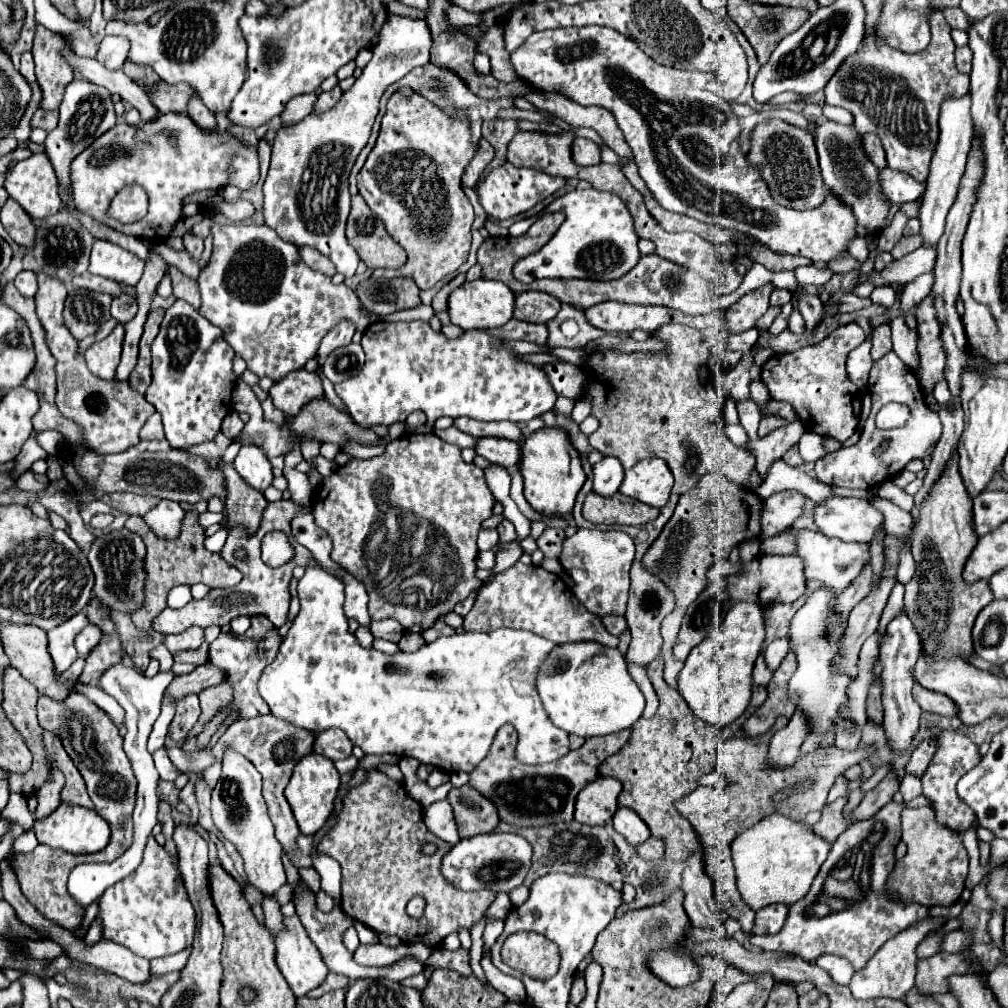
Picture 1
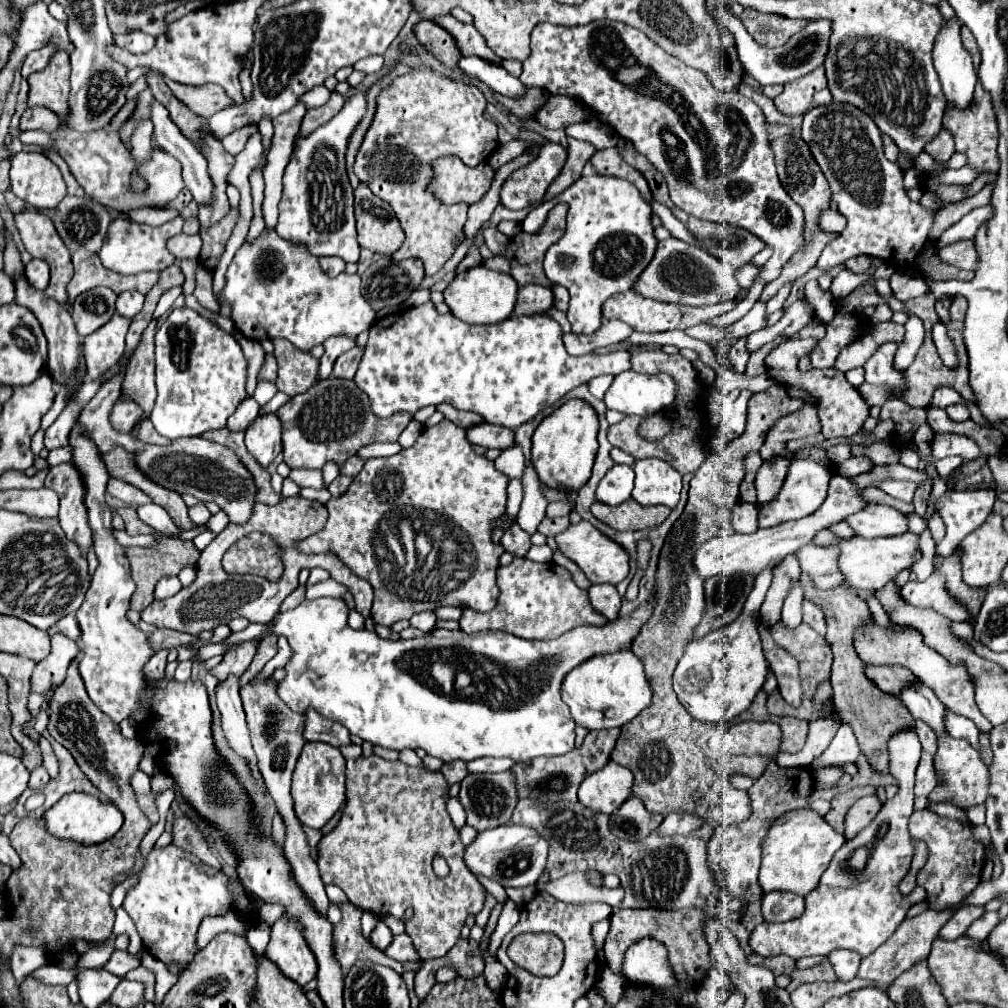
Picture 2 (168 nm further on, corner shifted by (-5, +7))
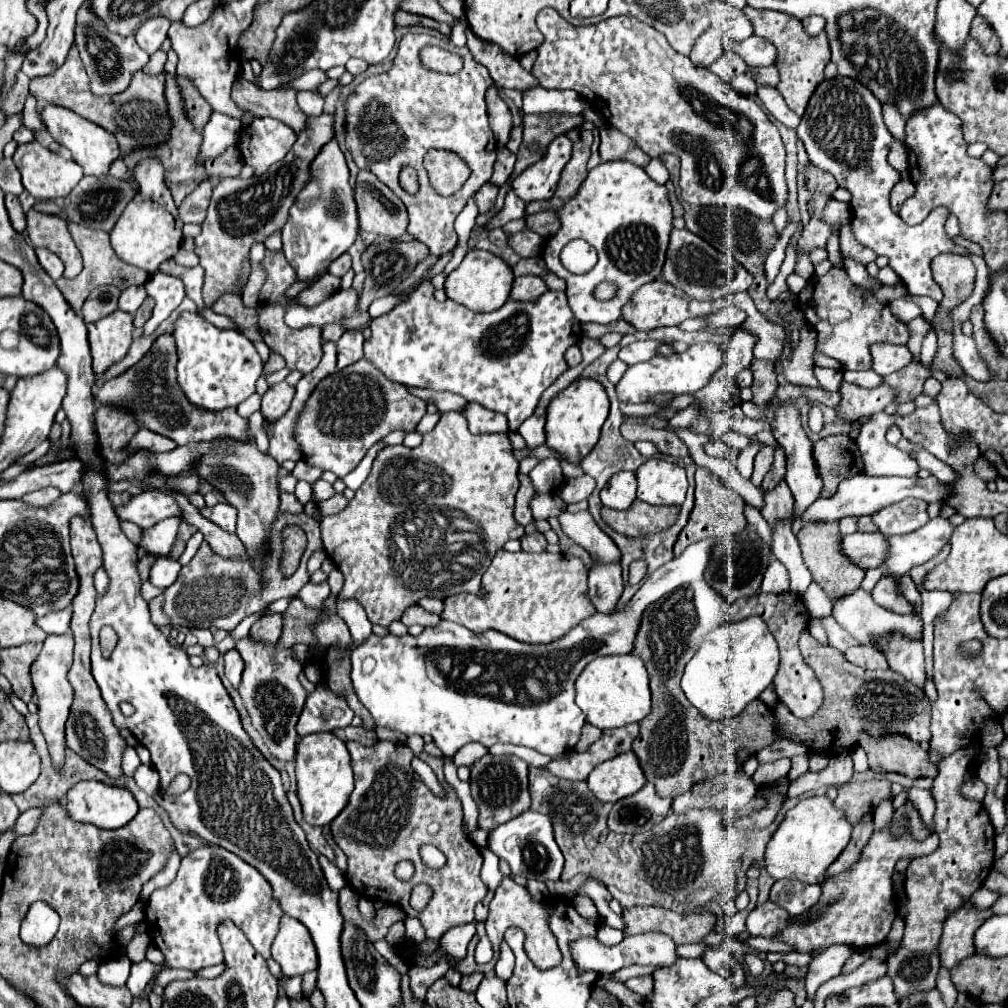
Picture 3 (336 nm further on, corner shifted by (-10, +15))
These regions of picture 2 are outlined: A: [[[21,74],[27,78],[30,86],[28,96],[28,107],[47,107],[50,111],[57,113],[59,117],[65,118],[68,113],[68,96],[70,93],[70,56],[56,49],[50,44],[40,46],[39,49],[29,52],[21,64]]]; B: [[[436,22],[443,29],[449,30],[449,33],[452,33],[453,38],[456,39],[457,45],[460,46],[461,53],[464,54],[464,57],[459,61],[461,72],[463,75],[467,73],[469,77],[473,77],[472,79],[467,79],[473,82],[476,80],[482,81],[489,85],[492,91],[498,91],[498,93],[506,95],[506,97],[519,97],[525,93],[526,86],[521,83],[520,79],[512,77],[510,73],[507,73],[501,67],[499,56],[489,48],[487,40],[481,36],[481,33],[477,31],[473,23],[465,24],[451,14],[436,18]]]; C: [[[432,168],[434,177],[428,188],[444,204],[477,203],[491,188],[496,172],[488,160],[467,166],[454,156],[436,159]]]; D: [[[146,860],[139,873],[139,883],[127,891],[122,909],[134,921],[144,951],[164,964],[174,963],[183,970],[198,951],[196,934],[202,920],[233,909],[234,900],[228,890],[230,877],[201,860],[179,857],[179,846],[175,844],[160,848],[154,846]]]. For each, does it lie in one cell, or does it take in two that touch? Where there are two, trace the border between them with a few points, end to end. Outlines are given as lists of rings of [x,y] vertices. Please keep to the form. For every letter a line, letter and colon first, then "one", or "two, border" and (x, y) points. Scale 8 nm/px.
A: two, border (56, 52), (40, 70), (33, 72), (27, 78)
B: two, border (464, 56), (473, 54), (499, 64)
C: one
D: one

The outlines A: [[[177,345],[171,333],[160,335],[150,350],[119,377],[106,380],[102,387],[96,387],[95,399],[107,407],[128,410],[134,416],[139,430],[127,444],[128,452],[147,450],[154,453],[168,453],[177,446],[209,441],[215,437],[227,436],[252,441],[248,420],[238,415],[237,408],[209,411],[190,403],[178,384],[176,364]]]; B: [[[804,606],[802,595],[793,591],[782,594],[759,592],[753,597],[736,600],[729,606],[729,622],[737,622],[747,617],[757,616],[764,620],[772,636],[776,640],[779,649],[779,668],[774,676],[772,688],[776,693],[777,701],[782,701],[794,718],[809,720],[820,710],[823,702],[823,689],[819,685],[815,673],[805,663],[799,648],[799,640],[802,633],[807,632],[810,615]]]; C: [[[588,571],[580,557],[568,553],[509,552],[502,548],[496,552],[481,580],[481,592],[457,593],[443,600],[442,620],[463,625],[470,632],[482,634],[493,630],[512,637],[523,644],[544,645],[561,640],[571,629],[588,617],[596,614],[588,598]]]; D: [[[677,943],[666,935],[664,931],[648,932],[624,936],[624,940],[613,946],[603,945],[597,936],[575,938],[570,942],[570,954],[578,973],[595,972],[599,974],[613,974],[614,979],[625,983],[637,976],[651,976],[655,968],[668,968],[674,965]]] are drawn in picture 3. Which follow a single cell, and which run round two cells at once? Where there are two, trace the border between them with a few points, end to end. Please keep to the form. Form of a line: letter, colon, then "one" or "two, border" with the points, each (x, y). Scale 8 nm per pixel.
A: two, border (139, 428), (144, 427), (150, 431), (167, 436), (177, 445)
B: one
C: one
D: two, border (655, 967), (646, 964), (632, 964), (623, 966), (612, 973)

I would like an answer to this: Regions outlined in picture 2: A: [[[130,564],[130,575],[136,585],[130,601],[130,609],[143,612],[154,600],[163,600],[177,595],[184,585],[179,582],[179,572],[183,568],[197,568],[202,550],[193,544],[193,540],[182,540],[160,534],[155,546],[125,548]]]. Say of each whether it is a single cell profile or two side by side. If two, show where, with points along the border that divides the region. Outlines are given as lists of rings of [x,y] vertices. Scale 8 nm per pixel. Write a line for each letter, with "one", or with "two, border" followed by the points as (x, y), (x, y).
A: two, border (177, 577), (162, 577), (156, 583), (153, 592), (156, 599)

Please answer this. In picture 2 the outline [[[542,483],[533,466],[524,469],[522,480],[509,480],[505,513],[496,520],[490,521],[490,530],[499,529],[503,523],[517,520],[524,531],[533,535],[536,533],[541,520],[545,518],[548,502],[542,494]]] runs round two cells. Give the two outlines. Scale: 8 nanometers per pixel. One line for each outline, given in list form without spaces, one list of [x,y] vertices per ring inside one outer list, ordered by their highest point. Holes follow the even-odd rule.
[[[527,466],[524,469],[524,475],[521,480],[523,499],[520,505],[517,522],[524,531],[533,535],[536,533],[541,520],[545,518],[545,510],[548,502],[542,494],[542,483],[539,482],[537,472],[533,466]]]
[[[517,479],[509,480],[507,487],[507,501],[505,513],[500,514],[496,520],[490,521],[490,530],[499,529],[503,523],[516,520],[523,499],[522,482]]]

